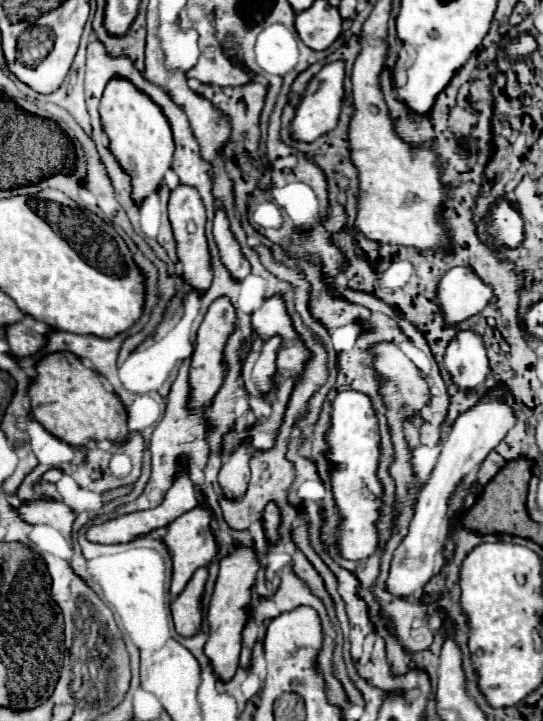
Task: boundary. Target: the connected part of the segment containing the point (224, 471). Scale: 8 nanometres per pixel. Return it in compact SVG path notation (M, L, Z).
M248 443L240 445L230 457L224 459L224 465L220 469L218 481L220 481L220 487L232 499L240 499L248 491L248 481L250 481L248 459L250 459L250 447L248 447Z

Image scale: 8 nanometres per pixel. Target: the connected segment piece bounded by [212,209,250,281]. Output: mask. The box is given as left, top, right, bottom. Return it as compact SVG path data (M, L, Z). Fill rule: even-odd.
M222 209L216 211L212 235L214 235L214 243L216 243L218 253L220 253L220 261L228 269L230 277L234 281L244 281L250 275L250 265L242 257L240 247L238 247L236 239L232 237L232 231L230 231L230 225L228 225L228 219L226 219L226 213Z

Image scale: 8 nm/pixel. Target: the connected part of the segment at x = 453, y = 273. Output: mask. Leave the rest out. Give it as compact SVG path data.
M454 267L444 273L436 287L436 307L442 323L448 329L456 329L462 321L478 315L492 297L492 287L480 283L468 267Z

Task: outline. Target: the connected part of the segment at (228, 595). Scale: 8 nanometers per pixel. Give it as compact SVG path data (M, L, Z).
M238 547L232 551L232 555L228 555L220 561L220 573L216 577L214 593L212 593L208 615L206 615L210 635L204 645L204 655L210 659L216 679L222 683L228 683L238 669L242 629L244 629L248 617L254 613L250 587L256 583L256 573L258 573L258 557L256 557L254 549Z

